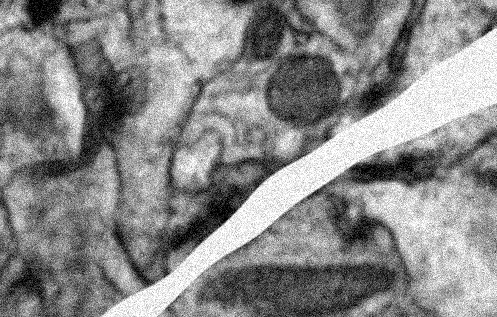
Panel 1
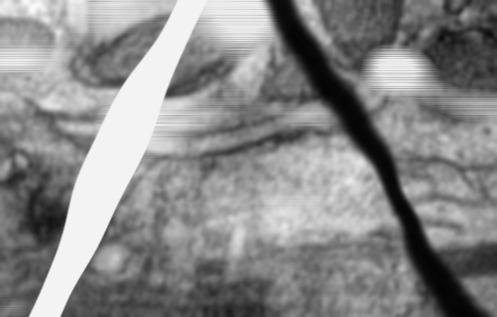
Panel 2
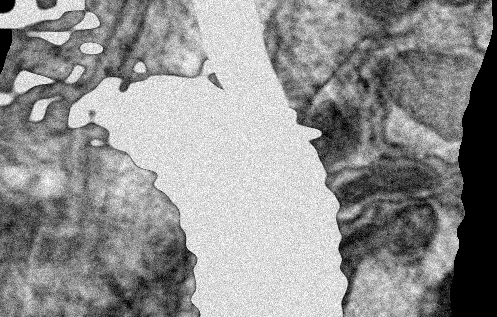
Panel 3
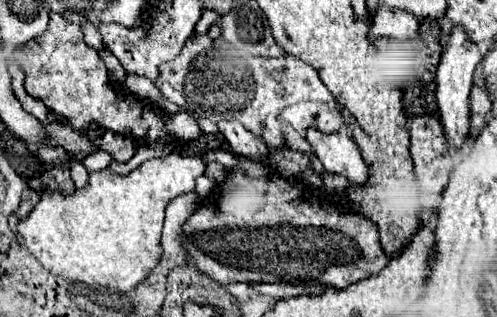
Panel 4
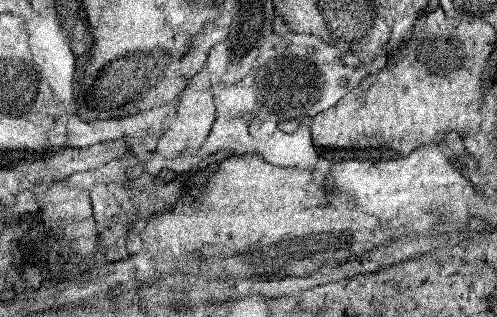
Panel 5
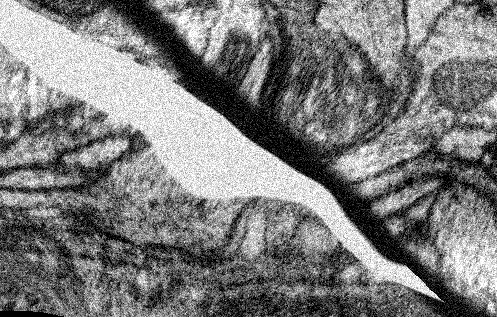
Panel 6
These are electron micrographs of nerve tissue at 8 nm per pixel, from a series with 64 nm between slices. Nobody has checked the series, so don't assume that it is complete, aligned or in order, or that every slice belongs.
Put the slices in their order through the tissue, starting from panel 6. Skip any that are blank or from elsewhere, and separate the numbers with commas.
6, 2, 3, 5, 1, 4

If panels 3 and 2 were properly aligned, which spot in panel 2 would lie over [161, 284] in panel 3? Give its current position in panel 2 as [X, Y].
[197, 174]

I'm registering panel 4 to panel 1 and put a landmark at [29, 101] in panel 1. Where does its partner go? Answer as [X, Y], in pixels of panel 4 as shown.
[492, 58]

